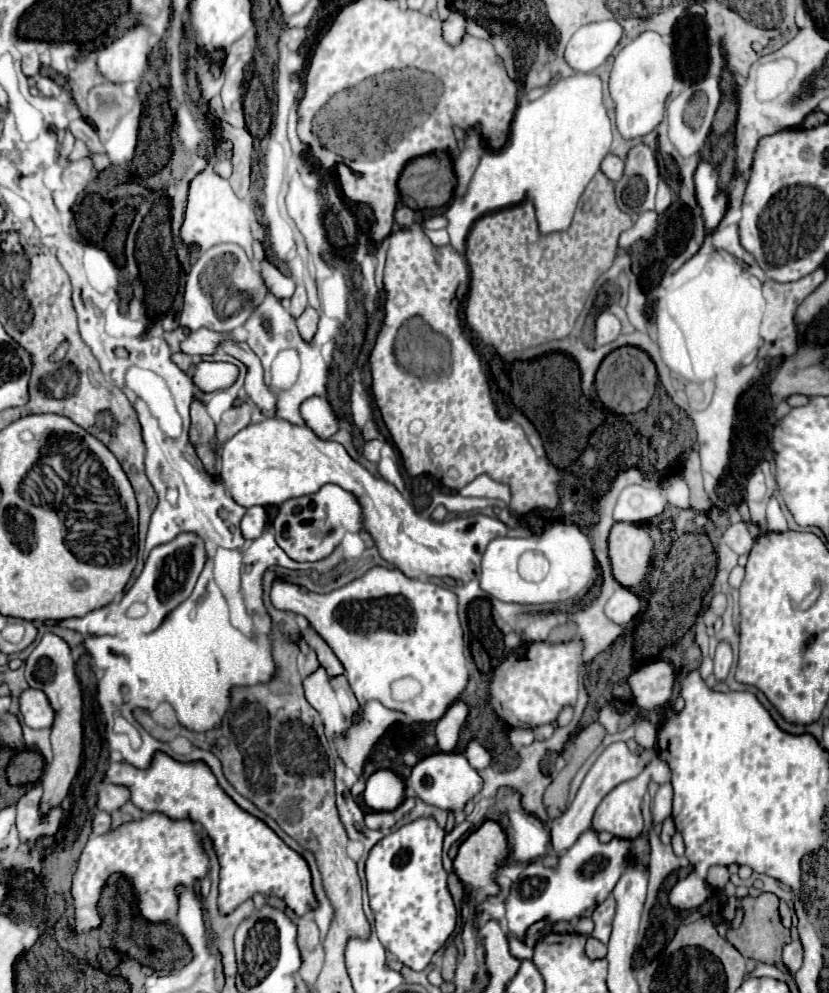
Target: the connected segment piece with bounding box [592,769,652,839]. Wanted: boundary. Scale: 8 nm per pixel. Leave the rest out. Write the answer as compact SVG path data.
M644 769L638 777L614 787L598 805L592 827L608 831L620 839L636 839L642 833L642 797L650 783L650 769Z

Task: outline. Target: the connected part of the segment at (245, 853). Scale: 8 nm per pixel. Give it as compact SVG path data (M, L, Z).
M156 753L150 769L136 769L128 763L110 763L106 781L126 785L132 793L132 803L146 813L164 813L170 819L188 819L202 827L202 831L212 839L220 861L218 905L222 913L234 911L254 893L266 897L274 895L280 899L286 897L286 905L296 915L304 913L304 905L308 905L308 909L318 907L306 859L290 849L264 821L232 803L204 763L178 763L164 753Z

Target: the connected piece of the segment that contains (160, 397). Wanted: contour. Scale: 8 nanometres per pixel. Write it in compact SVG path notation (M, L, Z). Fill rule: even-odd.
M130 367L126 373L122 373L122 379L126 381L126 387L130 387L144 403L148 405L150 413L166 415L170 409L176 409L176 401L172 397L170 385L162 375L156 375L154 369L148 367Z

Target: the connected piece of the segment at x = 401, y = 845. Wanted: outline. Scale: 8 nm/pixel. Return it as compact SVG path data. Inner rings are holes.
M432 817L416 819L392 831L388 839L380 839L366 859L366 883L378 939L398 961L414 971L422 971L430 965L432 955L446 943L456 927L456 907L446 889L448 873L442 867L442 839L444 829L440 829Z

